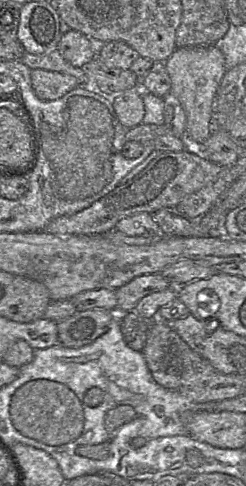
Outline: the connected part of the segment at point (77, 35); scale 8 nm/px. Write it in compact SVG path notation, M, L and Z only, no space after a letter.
M76 30L64 33L59 41L58 50L62 57L75 67L82 67L98 54L98 46L102 41L91 40Z

